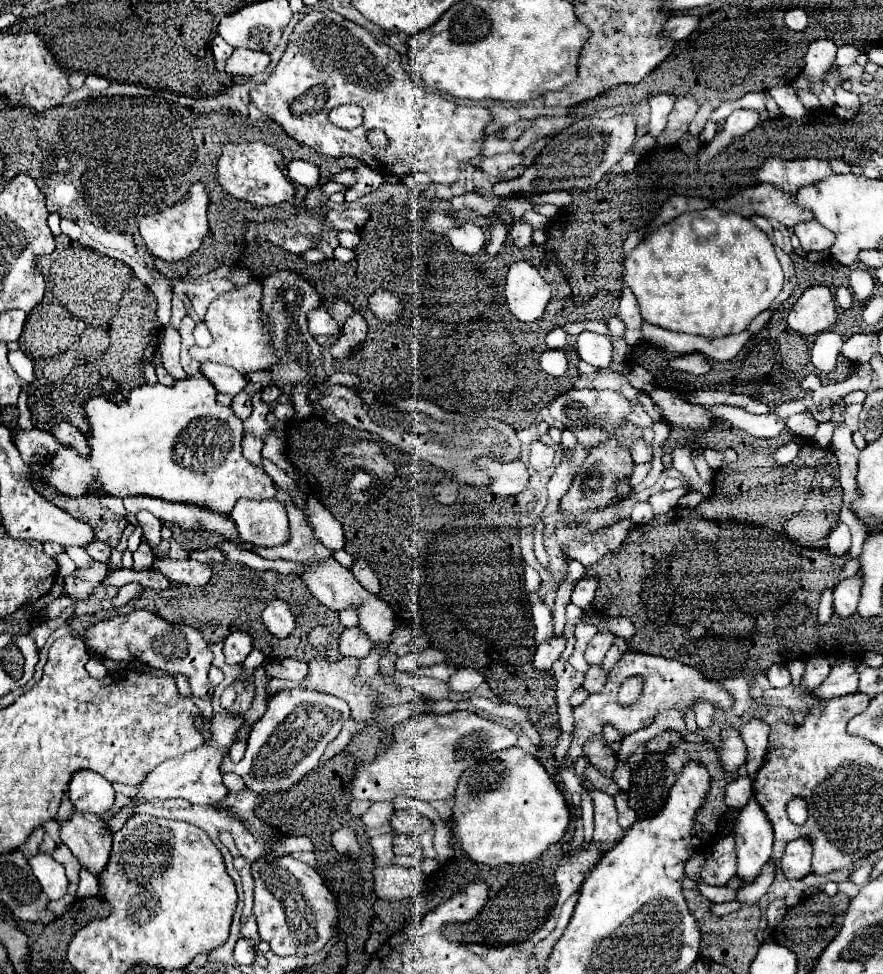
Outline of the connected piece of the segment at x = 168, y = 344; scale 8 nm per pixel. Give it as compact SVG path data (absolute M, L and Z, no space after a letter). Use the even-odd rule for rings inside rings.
M165 326L159 338L159 352L163 356L163 368L175 378L185 380L187 372L179 364L179 348L181 348L181 334L175 326Z

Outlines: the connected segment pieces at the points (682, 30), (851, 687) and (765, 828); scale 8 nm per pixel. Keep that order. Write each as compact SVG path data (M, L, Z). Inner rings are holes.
M681 14L681 16L671 16L665 24L665 34L671 38L671 40L683 40L687 38L699 24L699 16L691 16L691 14Z
M843 658L841 666L833 666L827 680L811 692L813 698L837 698L837 696L857 692L859 690L857 666L859 666L859 660Z
M754 797L737 816L733 836L737 850L735 876L741 878L743 886L753 884L761 866L769 860L773 846L773 827Z

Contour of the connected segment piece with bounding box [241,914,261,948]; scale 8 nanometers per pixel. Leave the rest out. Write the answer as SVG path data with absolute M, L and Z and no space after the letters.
M249 914L247 916L247 920L243 922L243 926L241 926L241 934L245 936L245 938L249 938L251 942L253 942L253 946L257 948L257 944L259 944L259 934L257 934L257 924L255 924L255 916L253 914Z

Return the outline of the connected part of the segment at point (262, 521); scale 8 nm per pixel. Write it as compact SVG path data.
M239 500L231 518L243 542L253 546L283 546L289 542L287 510L277 500Z

